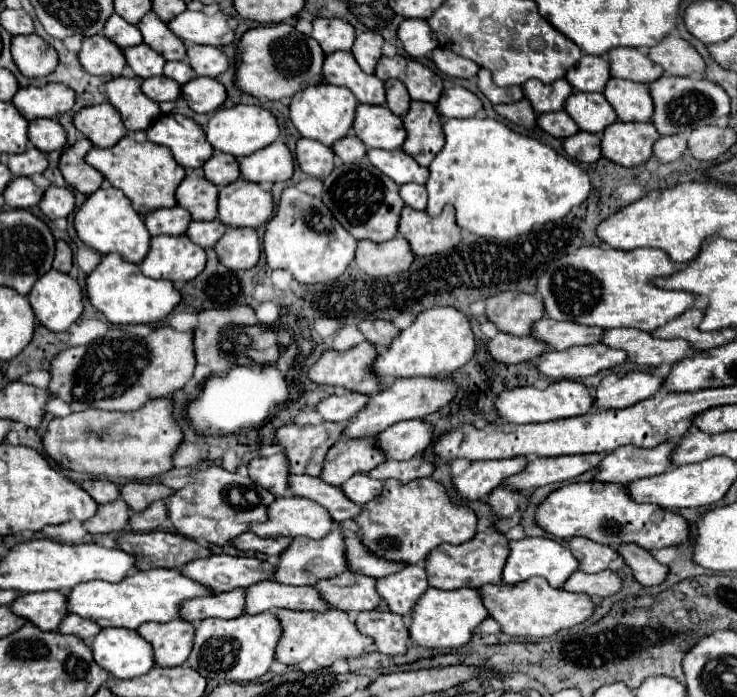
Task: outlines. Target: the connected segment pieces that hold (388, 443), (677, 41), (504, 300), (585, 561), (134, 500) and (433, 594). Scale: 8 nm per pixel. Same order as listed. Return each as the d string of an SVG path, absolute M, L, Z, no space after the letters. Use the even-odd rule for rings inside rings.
M422 420L398 422L376 436L376 448L380 448L386 460L408 460L428 448L432 438L432 426Z
M670 34L658 46L650 48L648 56L670 76L702 76L706 72L706 62L698 50L676 34Z
M502 292L486 300L486 318L512 336L530 336L532 322L544 316L540 298L520 292Z
M584 538L568 540L568 548L574 554L574 558L580 562L578 570L586 574L606 570L608 564L618 556L616 550L612 550L610 546L596 546L596 542L588 542Z
M126 482L120 488L120 498L128 504L130 510L142 512L154 500L168 500L174 490L156 484L156 482Z
M428 588L410 614L410 638L414 644L422 648L462 648L470 642L474 628L488 618L484 604L480 602L480 592L466 588L466 590L434 590Z

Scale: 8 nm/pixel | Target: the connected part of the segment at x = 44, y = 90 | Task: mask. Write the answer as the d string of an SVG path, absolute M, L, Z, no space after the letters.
M48 82L42 88L28 86L20 88L14 96L14 104L18 110L24 114L24 118L34 120L34 118L60 118L68 110L72 110L76 100L76 94L70 86L58 84L58 82Z

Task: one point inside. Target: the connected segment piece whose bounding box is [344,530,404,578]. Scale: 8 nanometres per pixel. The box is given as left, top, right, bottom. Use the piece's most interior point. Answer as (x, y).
(359, 561)

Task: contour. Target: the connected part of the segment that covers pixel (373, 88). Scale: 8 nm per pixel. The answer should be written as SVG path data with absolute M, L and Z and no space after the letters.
M336 50L324 60L324 80L330 84L346 86L354 92L359 104L384 105L384 82L374 74L362 72L354 56L346 50Z

